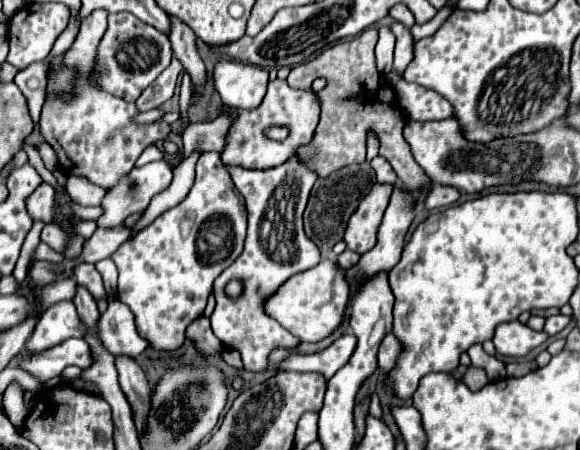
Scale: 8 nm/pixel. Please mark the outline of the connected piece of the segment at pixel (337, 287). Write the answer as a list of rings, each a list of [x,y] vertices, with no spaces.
[[[323,259],[319,265],[297,273],[289,281],[285,281],[271,297],[263,301],[263,311],[299,341],[317,343],[319,339],[329,337],[337,329],[337,323],[341,323],[341,315],[345,315],[347,301],[349,285],[343,271],[337,267],[335,261]]]

